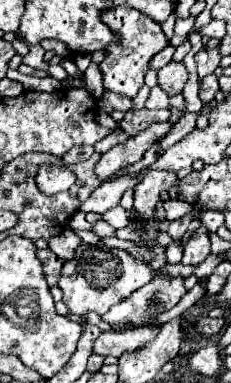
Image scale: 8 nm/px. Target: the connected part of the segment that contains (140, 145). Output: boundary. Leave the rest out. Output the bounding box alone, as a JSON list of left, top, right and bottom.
[95,121,173,181]

